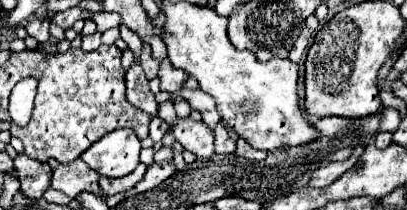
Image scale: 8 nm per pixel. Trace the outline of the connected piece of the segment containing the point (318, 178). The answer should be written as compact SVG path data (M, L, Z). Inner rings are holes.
M358 145L346 161L342 161L342 163L328 163L326 167L316 169L316 171L312 173L310 187L326 187L326 185L334 183L334 181L344 173L344 171L348 171L348 169L358 161L358 157L362 155L362 151L364 151L364 147Z

